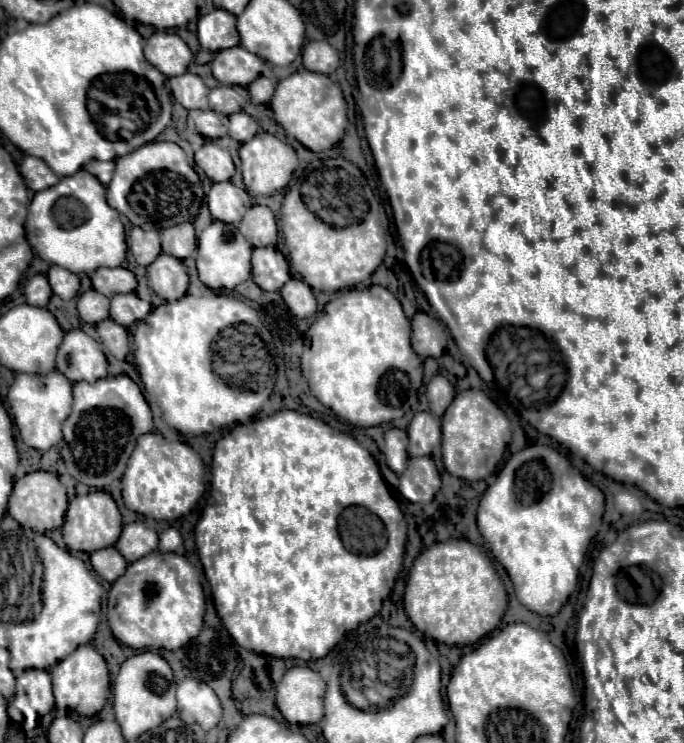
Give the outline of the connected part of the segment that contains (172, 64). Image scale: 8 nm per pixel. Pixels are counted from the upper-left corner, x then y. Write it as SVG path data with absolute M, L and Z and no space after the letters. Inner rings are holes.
M166 31L154 33L150 39L146 39L144 55L146 61L152 63L166 77L186 73L188 63L194 57L188 45L176 33L166 33Z

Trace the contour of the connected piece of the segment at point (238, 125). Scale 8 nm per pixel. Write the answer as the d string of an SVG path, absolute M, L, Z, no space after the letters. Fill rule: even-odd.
M240 111L240 113L232 113L232 115L230 115L228 135L230 135L232 139L236 139L238 143L246 143L246 141L250 141L250 139L258 133L258 129L260 129L258 121L256 121L254 117L246 115L244 111Z

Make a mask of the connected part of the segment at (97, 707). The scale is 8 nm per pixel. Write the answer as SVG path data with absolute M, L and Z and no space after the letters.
M92 645L78 647L66 659L56 663L54 669L50 669L50 675L58 711L76 711L78 715L92 717L104 709L110 693L110 675L104 657Z

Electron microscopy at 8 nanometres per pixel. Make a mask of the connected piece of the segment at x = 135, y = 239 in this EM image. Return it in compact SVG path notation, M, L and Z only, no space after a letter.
M134 227L130 231L130 241L128 247L136 259L138 265L146 267L150 265L158 255L160 255L160 239L158 231L144 231L142 227Z

